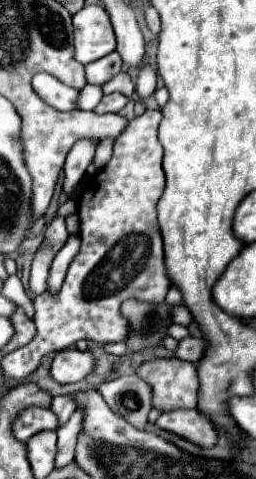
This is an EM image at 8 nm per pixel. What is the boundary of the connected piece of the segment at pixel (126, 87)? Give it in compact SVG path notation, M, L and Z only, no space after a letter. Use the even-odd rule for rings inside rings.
M120 71L114 79L110 79L108 83L102 85L102 91L104 91L104 93L114 93L114 91L118 91L118 93L124 93L126 97L130 97L130 95L134 93L134 83L132 83L132 79L130 79L128 73Z

